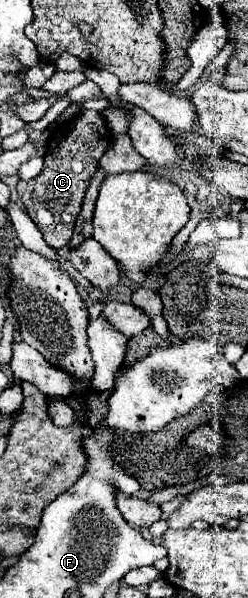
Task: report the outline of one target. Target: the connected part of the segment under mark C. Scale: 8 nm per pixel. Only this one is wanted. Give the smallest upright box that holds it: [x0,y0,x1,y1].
[17,111,113,249]

